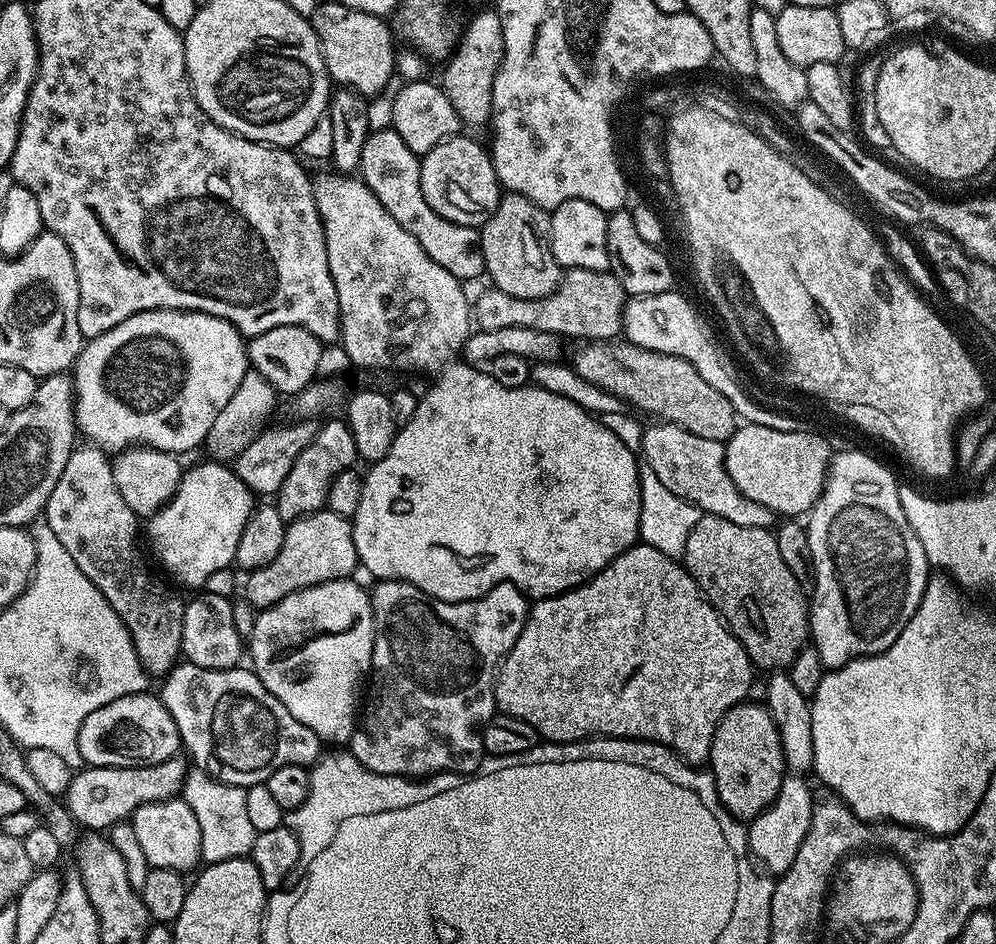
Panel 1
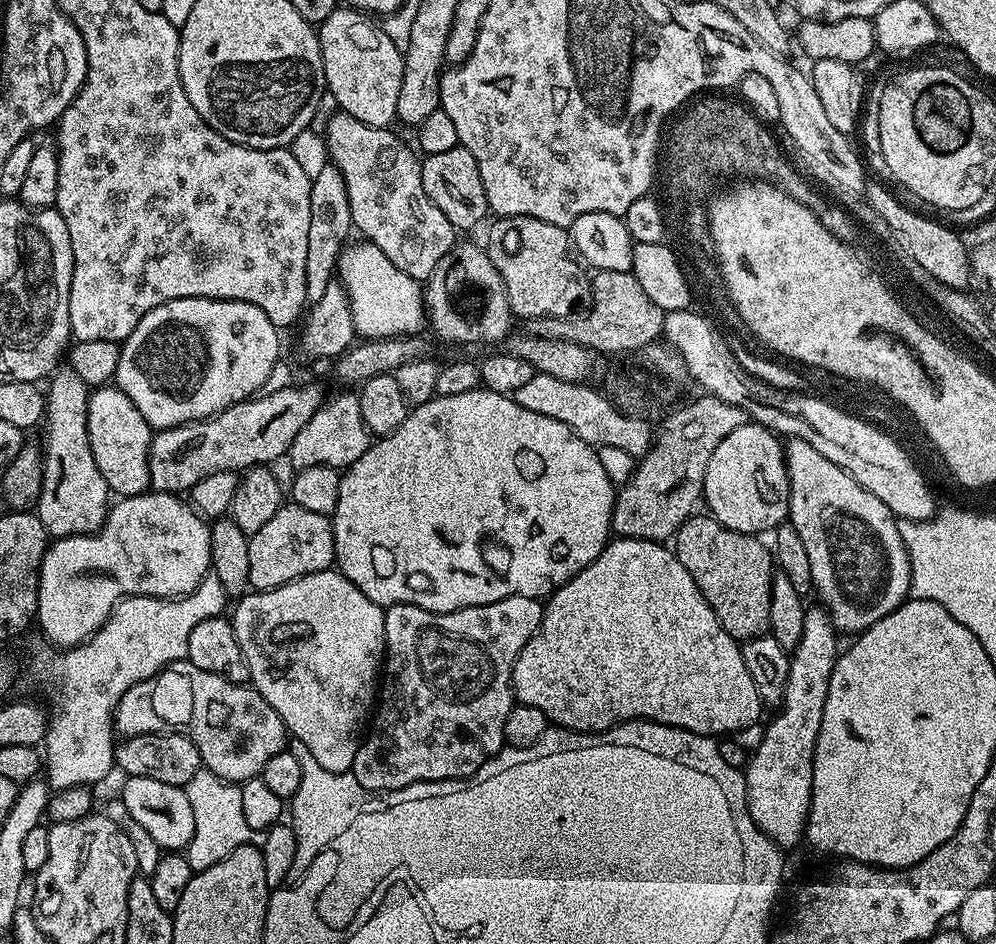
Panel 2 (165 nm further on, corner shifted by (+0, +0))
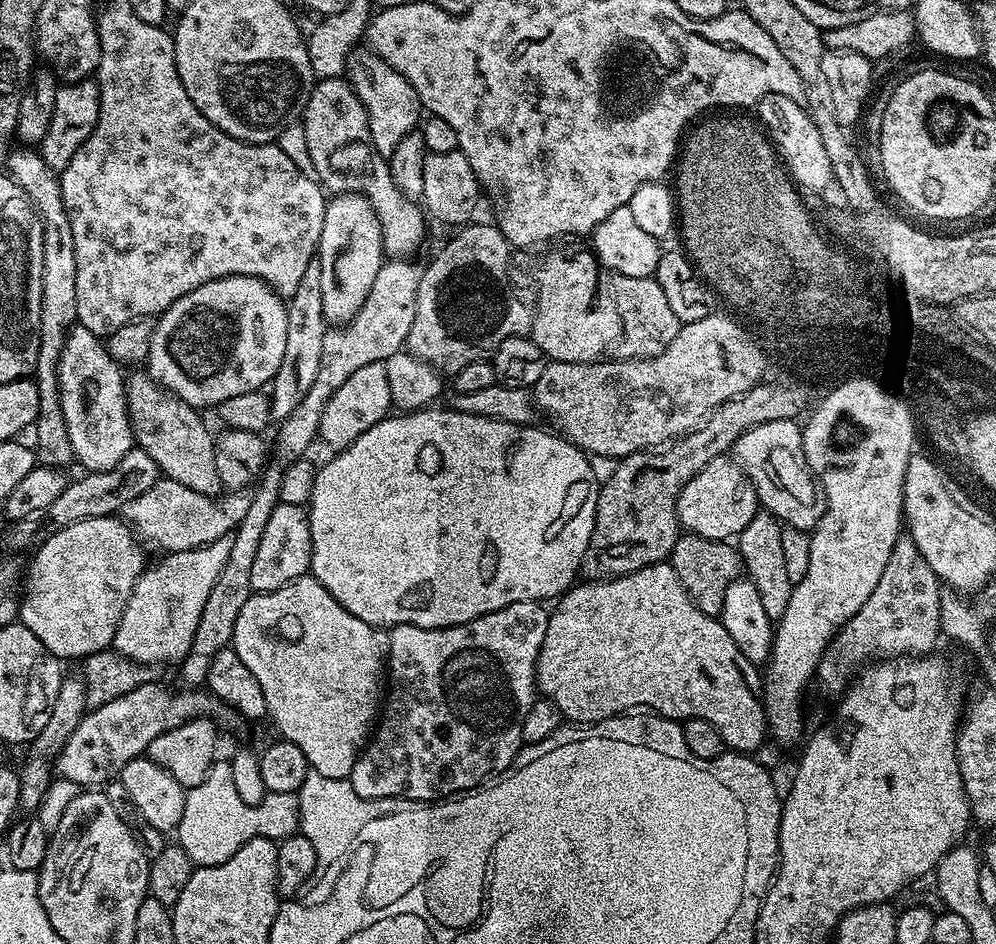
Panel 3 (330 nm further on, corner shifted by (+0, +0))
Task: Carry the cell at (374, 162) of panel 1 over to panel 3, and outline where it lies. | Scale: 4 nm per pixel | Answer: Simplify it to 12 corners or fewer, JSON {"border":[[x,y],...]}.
{"border":[[317,79],[304,107],[315,179],[357,192],[385,253],[415,257],[425,213],[394,186],[347,79]]}

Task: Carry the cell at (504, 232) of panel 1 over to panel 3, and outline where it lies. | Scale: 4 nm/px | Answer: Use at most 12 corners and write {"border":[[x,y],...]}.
{"border":[[595,252],[540,264],[534,343],[594,363],[620,339]]}

